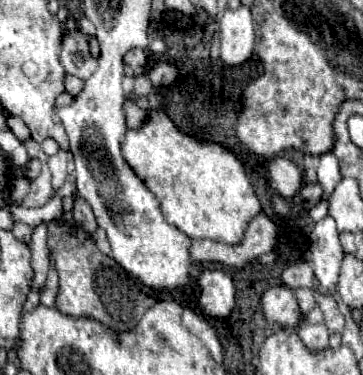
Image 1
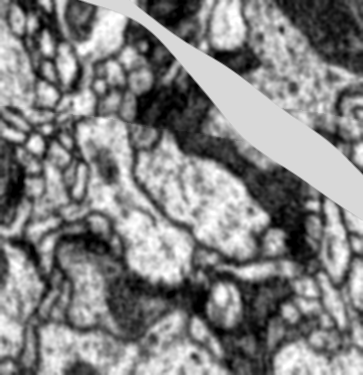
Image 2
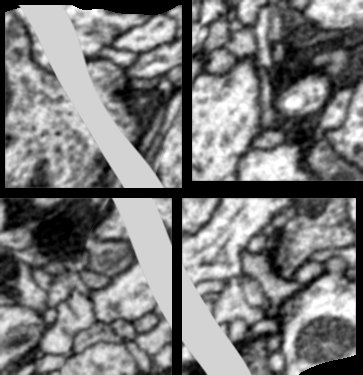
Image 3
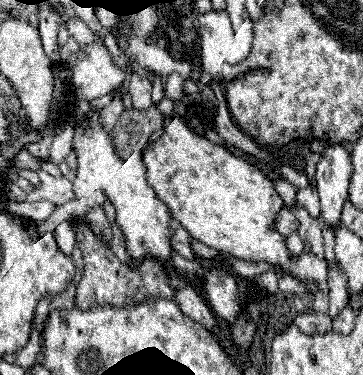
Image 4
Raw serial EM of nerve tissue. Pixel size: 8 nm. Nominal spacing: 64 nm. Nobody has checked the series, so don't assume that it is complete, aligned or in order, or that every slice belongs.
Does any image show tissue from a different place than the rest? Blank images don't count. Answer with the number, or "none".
none

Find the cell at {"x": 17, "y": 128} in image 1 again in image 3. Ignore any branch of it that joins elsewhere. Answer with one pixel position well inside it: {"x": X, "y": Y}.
{"x": 164, "y": 358}

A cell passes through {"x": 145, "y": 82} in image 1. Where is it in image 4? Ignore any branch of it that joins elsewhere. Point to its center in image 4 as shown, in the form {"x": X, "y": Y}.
{"x": 109, "y": 115}

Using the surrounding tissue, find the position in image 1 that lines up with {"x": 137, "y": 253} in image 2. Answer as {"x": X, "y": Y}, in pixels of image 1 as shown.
{"x": 125, "y": 248}

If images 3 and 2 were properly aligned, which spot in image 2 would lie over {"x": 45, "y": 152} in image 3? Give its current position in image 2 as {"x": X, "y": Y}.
{"x": 270, "y": 67}

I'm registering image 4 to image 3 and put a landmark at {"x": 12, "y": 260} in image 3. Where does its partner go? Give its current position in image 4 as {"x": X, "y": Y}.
{"x": 178, "y": 63}

